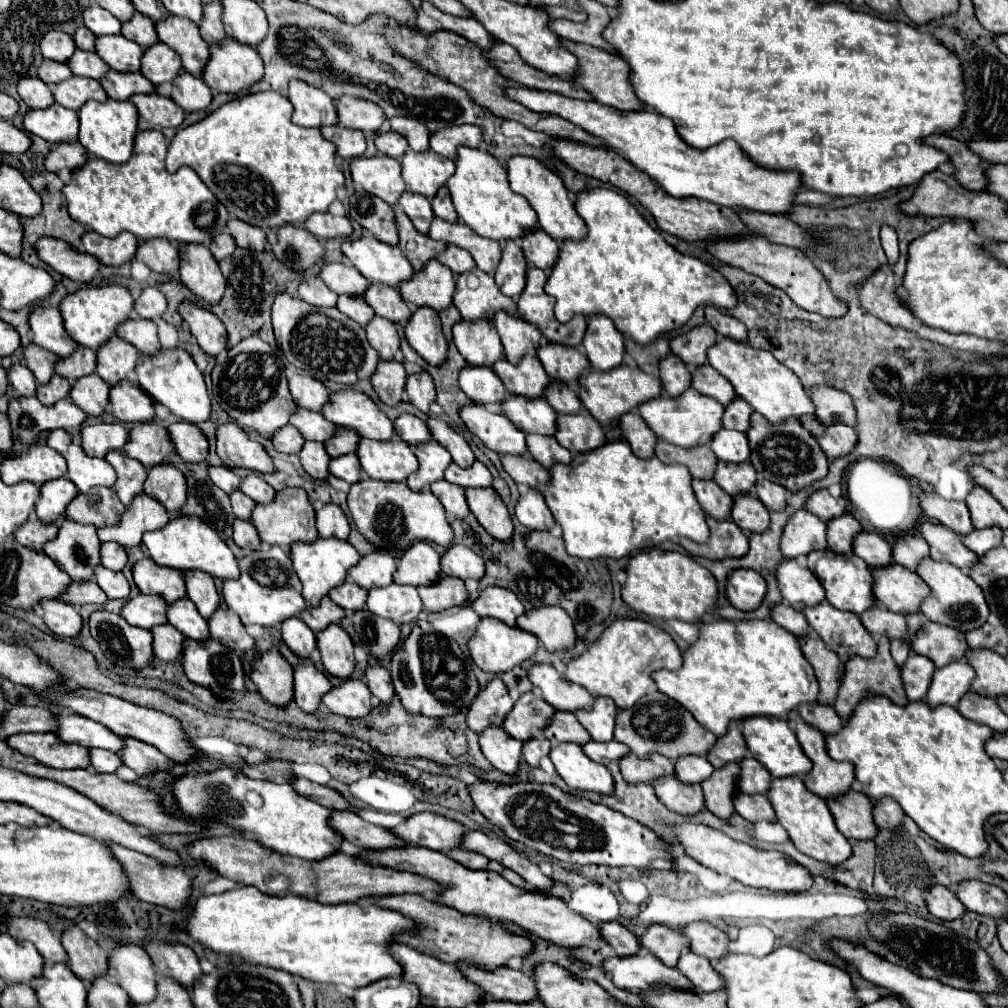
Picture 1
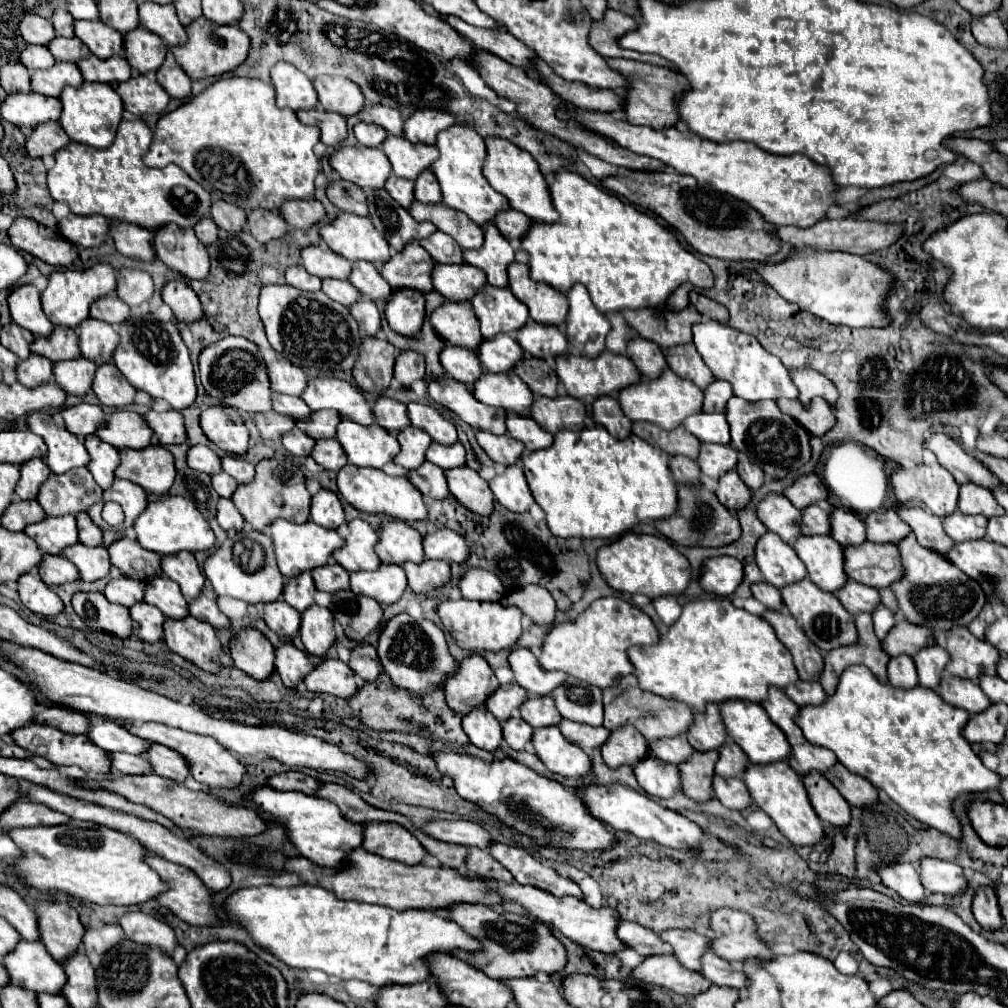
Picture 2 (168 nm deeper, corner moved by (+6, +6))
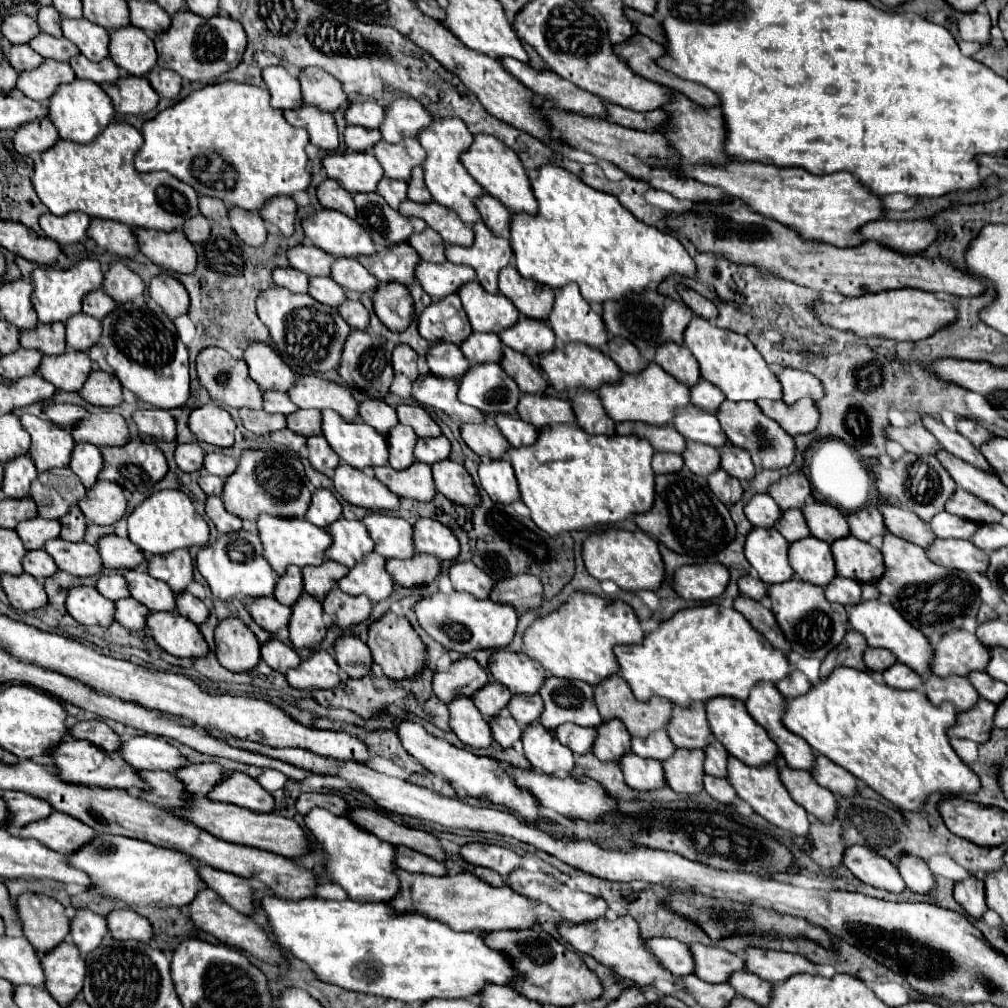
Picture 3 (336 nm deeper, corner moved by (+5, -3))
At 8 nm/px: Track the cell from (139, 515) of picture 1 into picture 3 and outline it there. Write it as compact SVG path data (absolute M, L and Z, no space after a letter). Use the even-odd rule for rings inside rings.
M98 481L96 487L88 489L88 497L78 503L84 517L96 525L114 525L126 515L128 501L124 489L118 483Z

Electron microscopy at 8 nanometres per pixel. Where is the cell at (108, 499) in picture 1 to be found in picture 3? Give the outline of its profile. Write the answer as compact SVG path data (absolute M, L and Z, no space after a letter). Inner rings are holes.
M68 467L50 469L32 481L32 499L38 505L38 515L44 519L64 517L72 505L86 499L86 487Z

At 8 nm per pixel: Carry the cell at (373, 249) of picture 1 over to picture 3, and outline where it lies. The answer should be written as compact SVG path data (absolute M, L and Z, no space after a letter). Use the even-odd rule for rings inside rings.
M322 209L314 217L302 221L306 237L322 251L334 257L374 255L376 247L368 231L340 211Z

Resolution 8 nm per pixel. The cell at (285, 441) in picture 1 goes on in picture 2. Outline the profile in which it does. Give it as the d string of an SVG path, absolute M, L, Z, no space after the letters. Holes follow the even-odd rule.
M275 410L257 412L255 424L257 424L257 430L259 430L263 440L277 440L277 438L281 438L281 434L295 428L293 418L289 418L285 414L277 414Z

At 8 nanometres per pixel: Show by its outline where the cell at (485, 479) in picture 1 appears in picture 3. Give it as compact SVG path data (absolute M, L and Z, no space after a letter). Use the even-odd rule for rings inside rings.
M444 435L432 437L432 439L418 439L416 449L414 449L416 461L426 463L426 465L446 461L446 459L450 459L450 453L452 453L452 445Z

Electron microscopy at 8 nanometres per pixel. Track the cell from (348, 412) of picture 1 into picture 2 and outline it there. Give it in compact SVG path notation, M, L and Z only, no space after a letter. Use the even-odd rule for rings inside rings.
M311 378L301 394L311 410L333 408L357 424L373 424L373 412L363 394L339 378Z

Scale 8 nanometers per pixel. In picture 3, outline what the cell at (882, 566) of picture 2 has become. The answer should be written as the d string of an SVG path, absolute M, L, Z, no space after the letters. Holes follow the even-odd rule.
M852 535L838 539L832 545L836 573L858 583L876 583L884 575L884 559L880 549L858 541Z

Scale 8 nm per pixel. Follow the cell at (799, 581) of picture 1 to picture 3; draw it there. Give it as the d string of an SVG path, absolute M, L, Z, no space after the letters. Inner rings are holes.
M754 527L746 537L744 551L748 563L756 569L758 579L766 585L776 585L794 577L794 569L788 561L788 547L788 541L776 529Z

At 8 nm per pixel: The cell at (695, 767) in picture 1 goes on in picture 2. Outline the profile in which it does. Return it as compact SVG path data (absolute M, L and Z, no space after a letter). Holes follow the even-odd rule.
M675 736L675 738L659 738L649 742L649 752L663 762L679 764L685 762L689 754L693 754L693 748L685 740L685 736Z

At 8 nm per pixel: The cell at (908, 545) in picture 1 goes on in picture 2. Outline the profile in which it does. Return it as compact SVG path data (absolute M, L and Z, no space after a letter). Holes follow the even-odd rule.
M887 508L883 512L873 512L865 518L865 528L867 528L867 540L869 542L891 542L897 544L901 538L911 534L909 526L901 522L897 512L893 508Z

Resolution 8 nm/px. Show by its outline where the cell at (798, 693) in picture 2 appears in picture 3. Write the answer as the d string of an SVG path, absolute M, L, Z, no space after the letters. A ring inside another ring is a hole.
M792 671L786 679L778 681L776 687L786 699L794 699L794 697L806 695L806 691L812 689L812 683L808 681L808 677L802 671Z

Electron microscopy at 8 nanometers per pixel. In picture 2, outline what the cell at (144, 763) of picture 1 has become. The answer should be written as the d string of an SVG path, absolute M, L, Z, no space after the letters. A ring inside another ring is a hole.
M153 744L153 750L149 750L147 758L153 766L153 772L157 772L159 776L171 778L175 782L183 782L189 776L187 760L179 752L171 750L167 746Z

